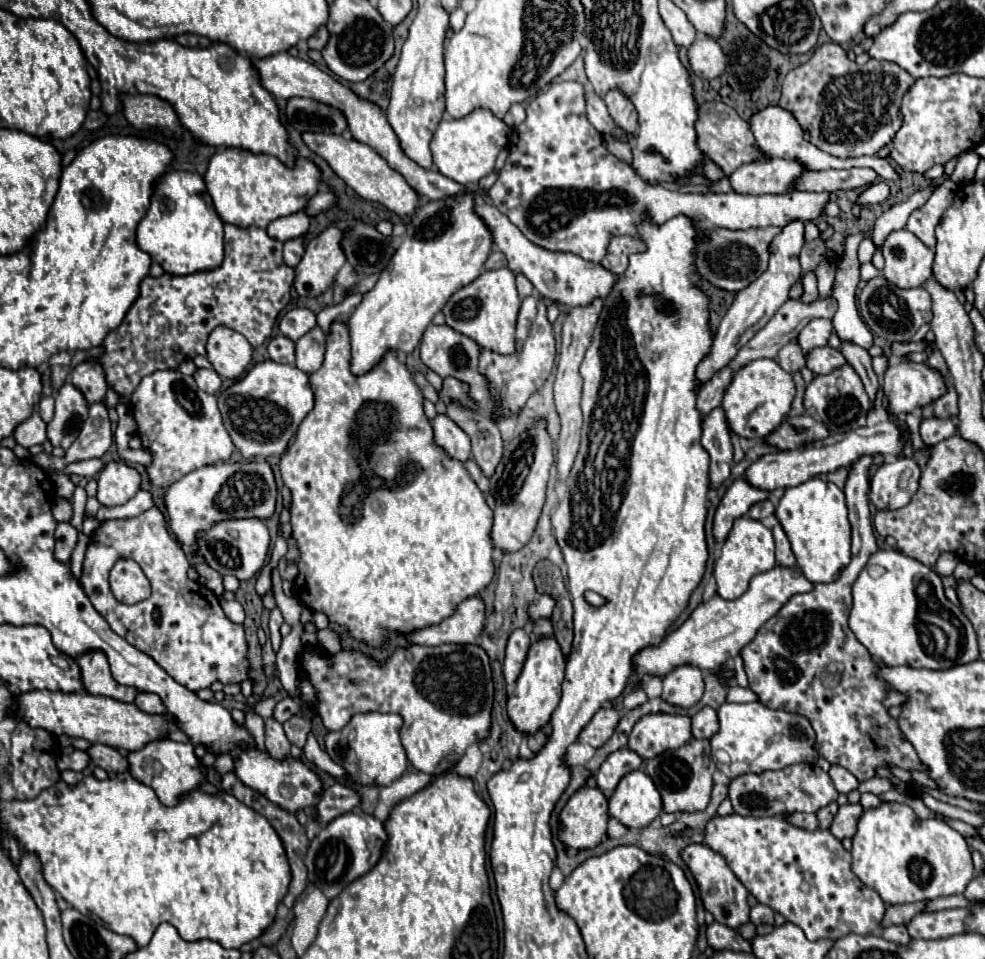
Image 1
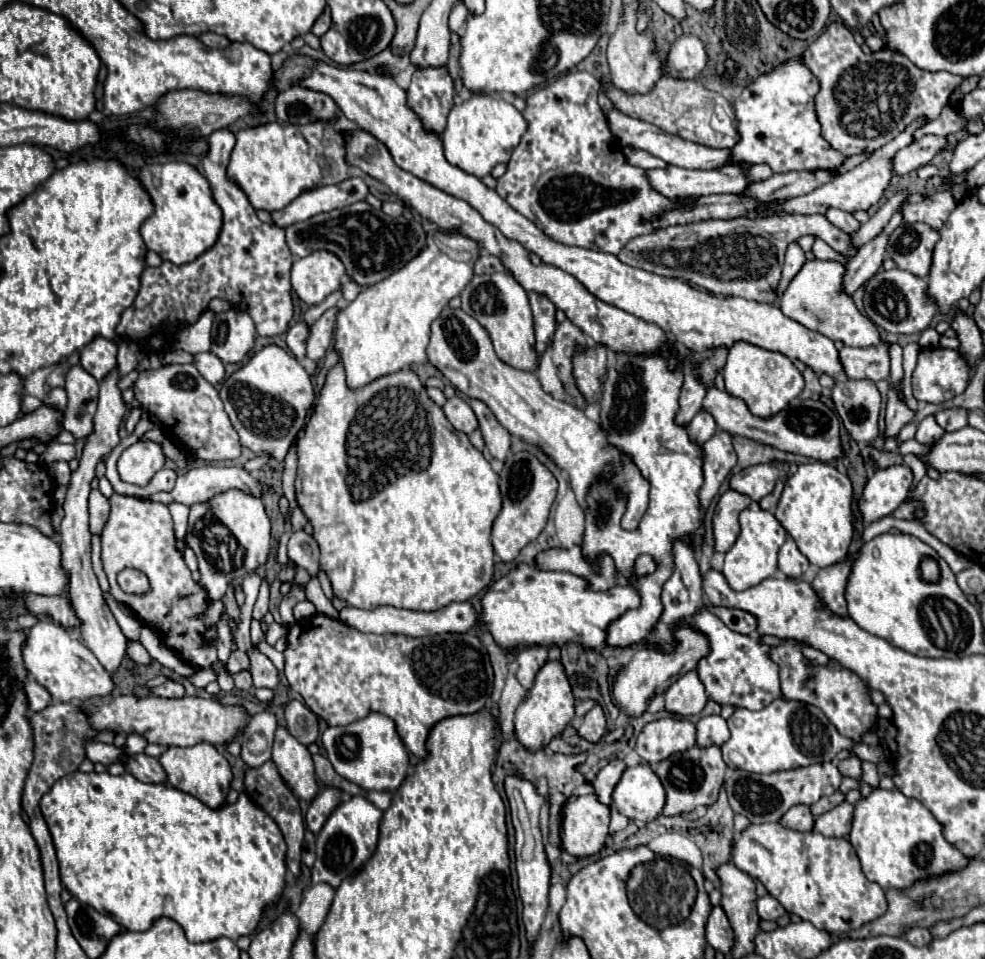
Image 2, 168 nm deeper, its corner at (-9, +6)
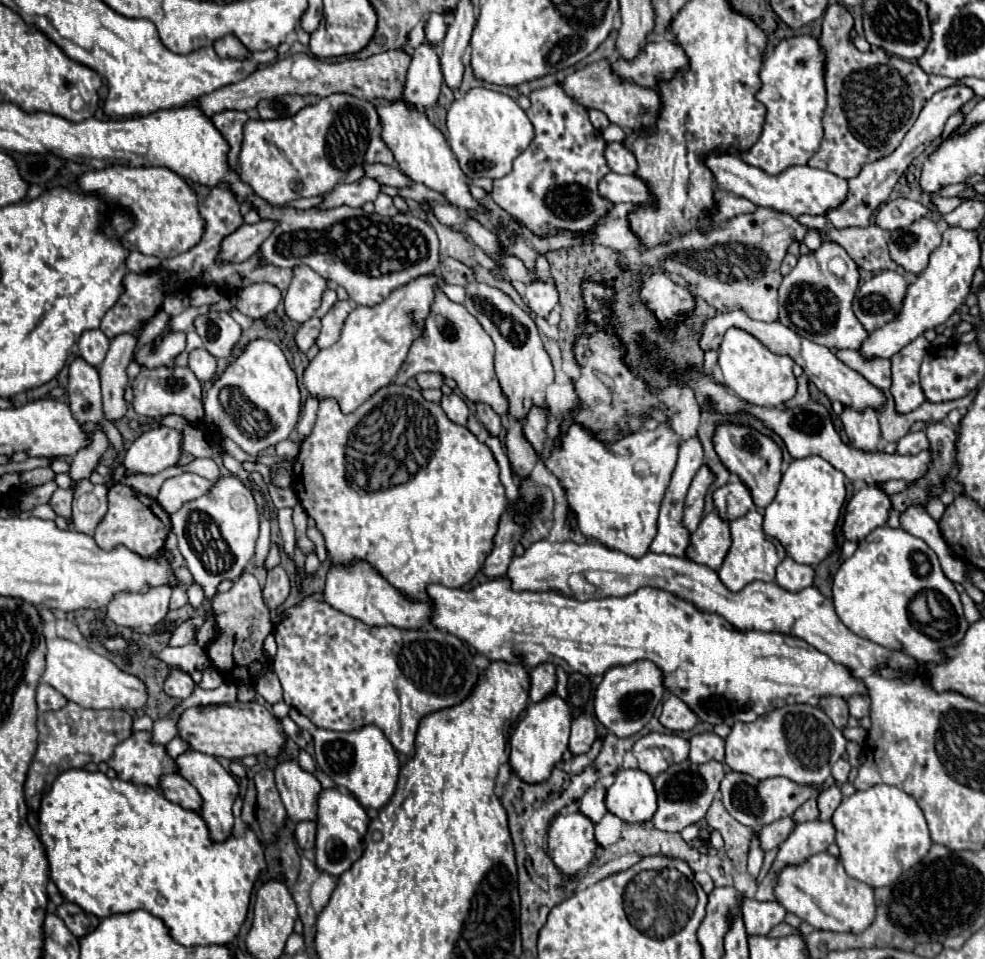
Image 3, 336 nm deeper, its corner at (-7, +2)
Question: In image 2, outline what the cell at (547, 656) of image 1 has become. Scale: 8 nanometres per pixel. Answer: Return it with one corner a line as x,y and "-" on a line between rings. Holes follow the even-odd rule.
547,661
537,673
533,689
529,689
527,697
515,711
515,735
521,741
521,745
525,745
525,749
539,751
547,747
553,737
561,737
563,729
571,723
573,715
575,715
575,697
565,677
563,665
559,661

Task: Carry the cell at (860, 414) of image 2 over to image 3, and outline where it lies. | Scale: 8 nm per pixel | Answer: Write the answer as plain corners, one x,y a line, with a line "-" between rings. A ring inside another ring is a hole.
843,407
841,421
851,447
861,451
875,451
879,447
881,435
879,435
877,411
873,407
865,407
863,411

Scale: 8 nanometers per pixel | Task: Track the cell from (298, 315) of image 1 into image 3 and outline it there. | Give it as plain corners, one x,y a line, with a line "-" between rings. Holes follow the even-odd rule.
329,287
329,289
323,293
321,307
317,309
317,313
315,313
315,315
317,315
317,317
323,317
323,315
333,307
333,303
335,303
335,301
337,301
337,293
335,293
335,289
331,289
331,287

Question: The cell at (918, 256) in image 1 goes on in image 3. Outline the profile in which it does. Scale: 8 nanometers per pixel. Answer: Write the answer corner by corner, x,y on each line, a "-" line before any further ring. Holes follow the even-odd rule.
919,219
907,229
891,233
889,253
891,259
901,265
907,273
919,275
927,269
929,255
941,245
939,227
931,219

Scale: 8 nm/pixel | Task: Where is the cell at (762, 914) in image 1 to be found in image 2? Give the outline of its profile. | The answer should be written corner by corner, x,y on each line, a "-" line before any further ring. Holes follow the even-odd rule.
765,895
765,897
757,899
757,913
765,921
777,921
781,915
785,915
785,909
775,897

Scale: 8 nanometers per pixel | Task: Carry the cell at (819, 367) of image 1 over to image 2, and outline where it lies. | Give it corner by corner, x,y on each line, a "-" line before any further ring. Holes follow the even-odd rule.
881,341
871,347
843,347
839,351
845,375
849,379
889,381
889,343

